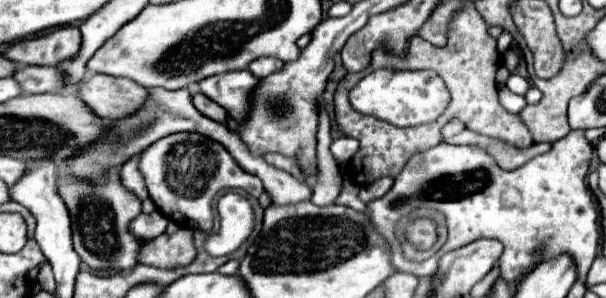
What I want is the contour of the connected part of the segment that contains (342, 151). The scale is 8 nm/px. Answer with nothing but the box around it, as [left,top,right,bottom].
[331,138,359,164]

